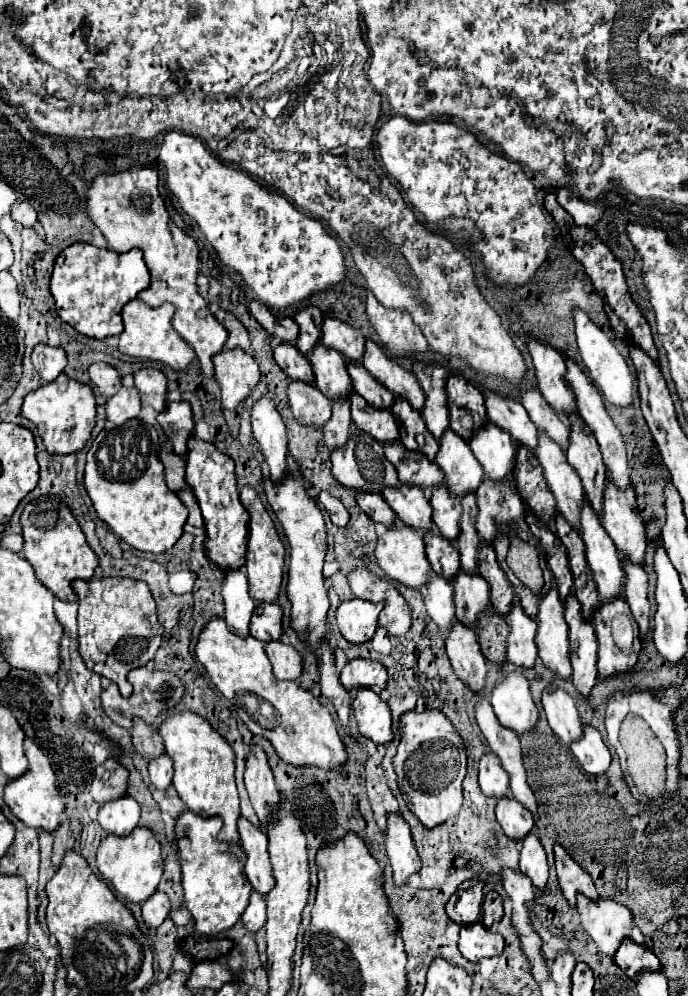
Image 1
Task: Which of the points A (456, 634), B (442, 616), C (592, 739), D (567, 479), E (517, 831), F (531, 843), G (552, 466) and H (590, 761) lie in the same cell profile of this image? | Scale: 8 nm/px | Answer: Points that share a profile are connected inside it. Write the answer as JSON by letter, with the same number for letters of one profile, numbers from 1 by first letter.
{"A":1,"B":2,"C":3,"D":4,"E":5,"F":6,"G":4,"H":3}

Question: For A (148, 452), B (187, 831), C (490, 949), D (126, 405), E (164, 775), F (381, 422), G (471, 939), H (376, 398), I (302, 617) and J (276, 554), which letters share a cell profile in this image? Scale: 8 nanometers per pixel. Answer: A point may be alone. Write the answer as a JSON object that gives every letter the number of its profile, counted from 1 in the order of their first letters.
{"A":1,"B":2,"C":3,"D":4,"E":5,"F":6,"G":3,"H":7,"I":8,"J":9}

